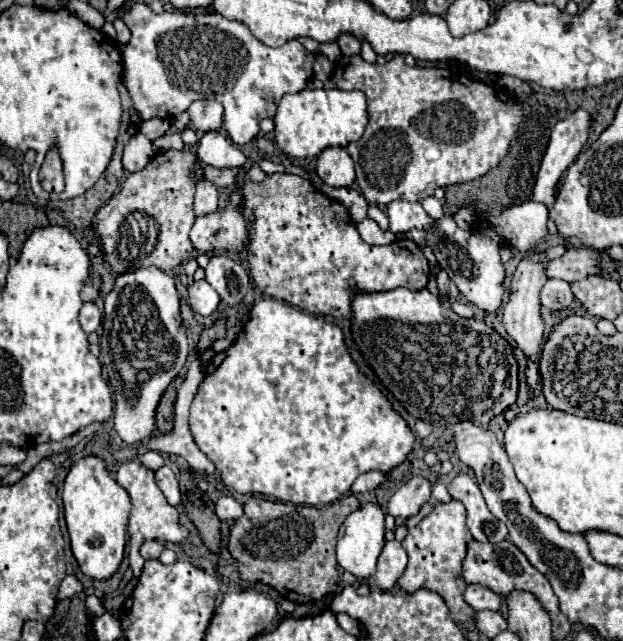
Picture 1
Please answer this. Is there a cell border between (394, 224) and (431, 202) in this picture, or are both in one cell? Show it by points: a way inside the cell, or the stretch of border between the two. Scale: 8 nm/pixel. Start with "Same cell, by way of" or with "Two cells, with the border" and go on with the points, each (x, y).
Two cells, with the border (420, 201), (420, 203), (423, 205), (423, 208), (429, 213), (429, 216), (432, 216), (434, 219), (436, 219)

